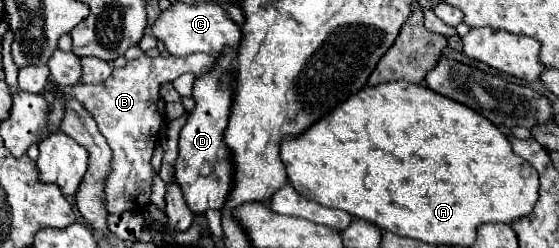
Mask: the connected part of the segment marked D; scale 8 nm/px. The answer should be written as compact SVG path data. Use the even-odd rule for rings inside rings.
M227 50L217 60L213 72L195 80L193 100L195 110L189 114L187 124L179 132L179 156L175 166L175 182L179 184L183 198L193 214L203 214L205 210L221 210L227 198L227 190L231 188L231 154L223 144L223 130L227 126L229 110L231 110L231 88L219 88L219 76L227 68L235 72L233 58L237 52ZM217 164L217 168L213 166Z

